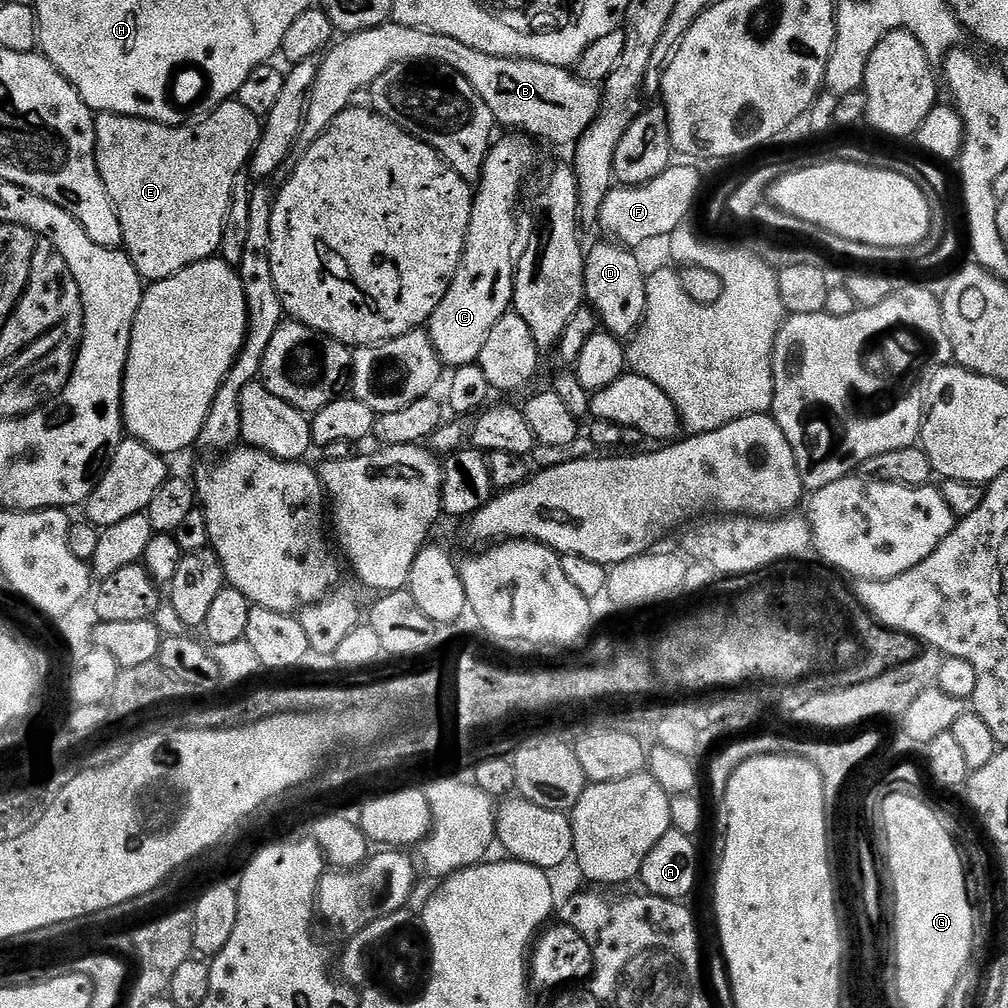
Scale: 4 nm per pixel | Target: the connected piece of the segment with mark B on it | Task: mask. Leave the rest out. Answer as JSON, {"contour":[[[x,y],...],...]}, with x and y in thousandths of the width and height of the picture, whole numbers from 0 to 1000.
{"contour":[[[392,22],[376,24],[337,39],[320,53],[310,87],[311,100],[329,101],[328,112],[332,115],[339,113],[360,87],[361,90],[368,88],[370,81],[379,77],[387,65],[418,62],[441,63],[458,73],[458,77],[470,85],[478,101],[486,105],[493,124],[501,123],[504,129],[519,129],[533,140],[570,144],[595,111],[597,95],[592,84],[576,79],[570,70],[563,67],[533,60],[487,56],[454,42],[454,38],[442,38],[442,34],[431,34],[421,28],[399,26]]]}

